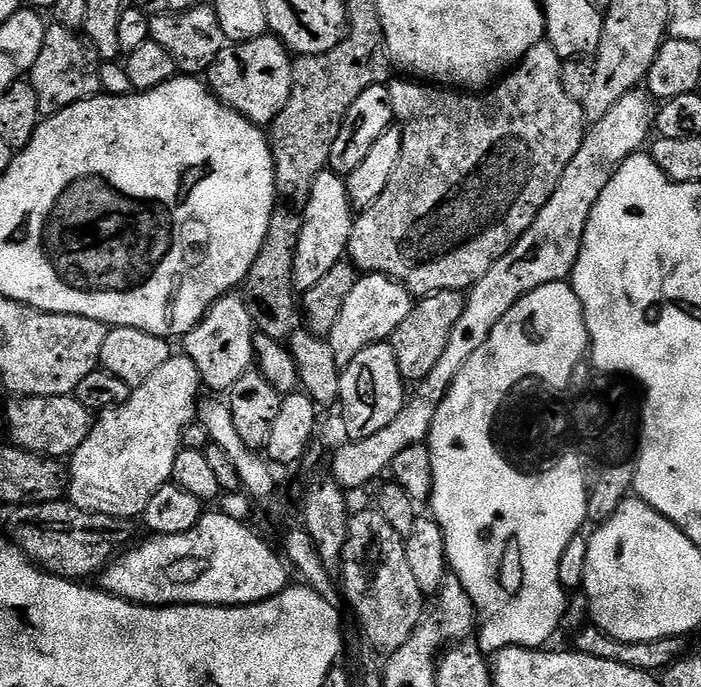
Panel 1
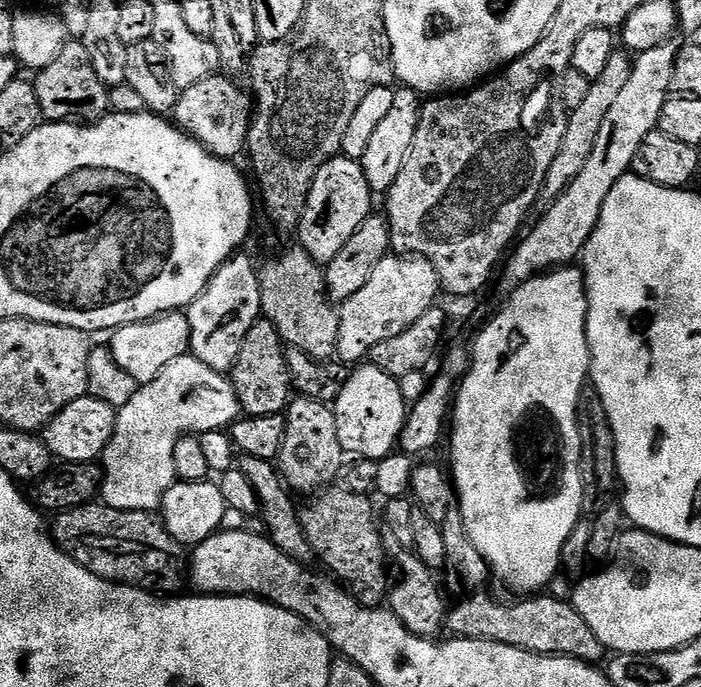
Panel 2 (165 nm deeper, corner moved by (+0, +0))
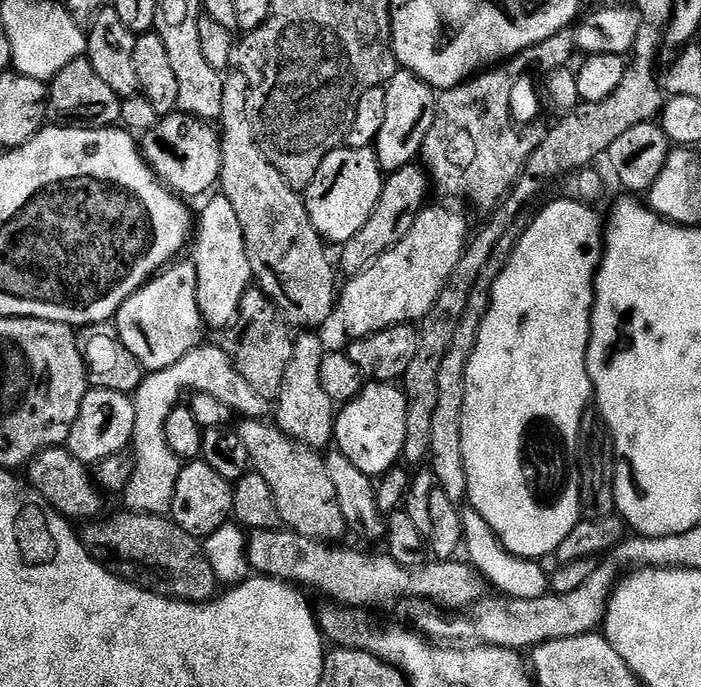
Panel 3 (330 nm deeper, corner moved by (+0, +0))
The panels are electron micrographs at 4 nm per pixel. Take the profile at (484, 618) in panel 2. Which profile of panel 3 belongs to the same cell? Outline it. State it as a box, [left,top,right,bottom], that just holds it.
[246,526,485,614]

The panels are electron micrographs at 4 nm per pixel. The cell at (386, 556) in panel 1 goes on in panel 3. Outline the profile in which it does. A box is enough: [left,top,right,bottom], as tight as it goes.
[238,418,346,542]

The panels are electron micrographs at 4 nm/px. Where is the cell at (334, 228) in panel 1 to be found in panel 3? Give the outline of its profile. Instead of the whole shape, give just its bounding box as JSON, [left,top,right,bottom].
[302,146,384,246]

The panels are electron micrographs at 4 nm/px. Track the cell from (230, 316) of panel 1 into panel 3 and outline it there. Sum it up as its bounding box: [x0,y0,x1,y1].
[194,194,253,329]

